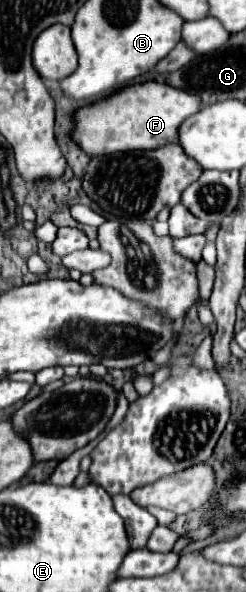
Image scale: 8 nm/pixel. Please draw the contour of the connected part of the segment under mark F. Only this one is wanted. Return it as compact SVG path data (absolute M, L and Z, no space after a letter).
M159 82L133 84L107 100L77 110L73 140L91 156L127 150L157 150L171 142L179 142L179 124L199 110L201 96L195 92Z

